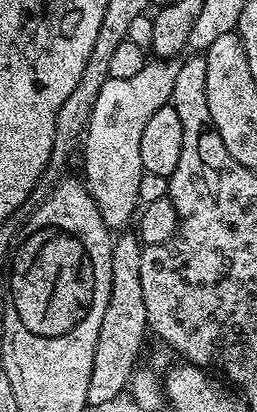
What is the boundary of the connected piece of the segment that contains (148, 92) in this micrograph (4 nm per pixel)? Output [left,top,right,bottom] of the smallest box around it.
[82,58,180,229]

